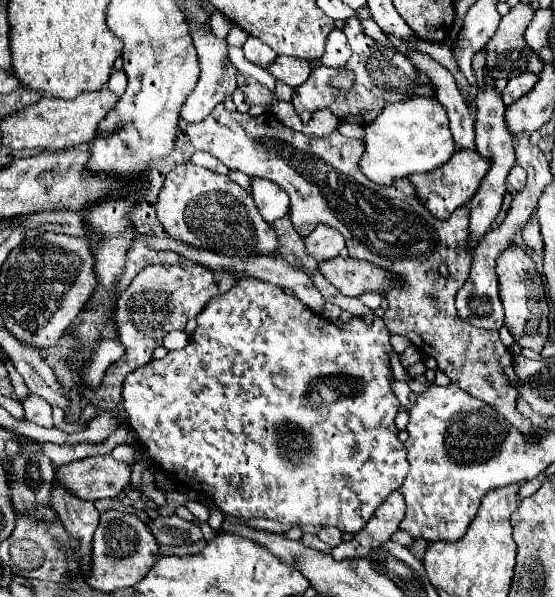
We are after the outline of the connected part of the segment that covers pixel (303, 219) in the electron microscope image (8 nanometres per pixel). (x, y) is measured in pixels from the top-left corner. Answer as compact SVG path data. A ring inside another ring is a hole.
M218 104L206 120L188 126L188 136L196 150L210 152L224 166L252 178L268 178L282 186L290 194L290 216L300 236L308 236L318 224L328 224L338 228L346 240L358 240L346 242L350 258L372 262L394 274L394 286L386 290L388 310L384 314L390 334L406 336L422 354L434 356L438 368L452 384L496 406L522 434L534 432L532 422L516 410L518 394L504 374L504 368L512 364L510 348L500 342L496 330L480 330L462 322L454 308L454 296L468 280L472 266L468 244L470 210L466 206L460 206L450 220L442 222L420 204L408 178L394 180L392 186L382 186L362 176L358 168L364 152L362 140L342 136L338 130L326 138L308 138L286 128L270 112L250 116L238 110L230 112L224 104ZM458 230L460 242L454 240L454 232ZM442 262L450 266L450 278L440 276L438 266ZM430 294L438 296L436 304L428 298Z

